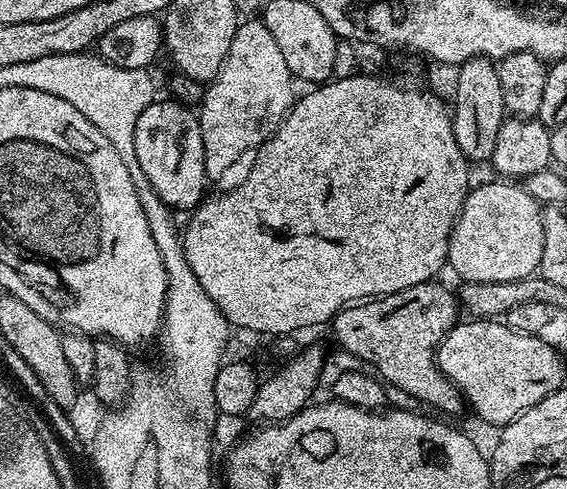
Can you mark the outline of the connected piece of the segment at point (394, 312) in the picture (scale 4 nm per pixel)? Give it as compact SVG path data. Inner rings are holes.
M440 282L410 286L389 296L346 306L332 317L330 329L350 355L369 360L376 367L375 375L385 385L402 390L413 401L425 400L440 412L465 411L466 401L440 369L437 352L449 330L458 323L458 296L446 285L436 283ZM396 303L400 305L392 308Z

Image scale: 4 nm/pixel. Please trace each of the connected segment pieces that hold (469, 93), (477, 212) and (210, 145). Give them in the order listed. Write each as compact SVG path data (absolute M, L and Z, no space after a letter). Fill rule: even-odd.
M474 56L459 65L456 72L456 112L452 116L452 129L465 160L491 161L498 138L498 130L504 125L506 113L502 102L500 69L487 56Z
M501 181L469 189L449 234L446 262L465 283L521 280L540 267L544 253L542 206L525 187Z
M248 18L243 22L235 25L232 41L228 47L228 53L225 54L224 59L220 62L220 69L217 70L216 75L212 77L210 83L203 89L202 99L198 104L198 117L200 119L201 134L202 134L202 150L205 152L205 170L209 177L220 176L236 159L239 158L243 152L248 152L259 149L263 145L264 141L272 137L276 127L284 121L285 116L292 111L294 101L297 99L298 92L292 89L292 83L294 83L294 77L292 71L286 66L286 58L282 58L282 50L278 50L278 42L274 42L274 34L270 34L270 30L266 30L263 19L260 18Z

